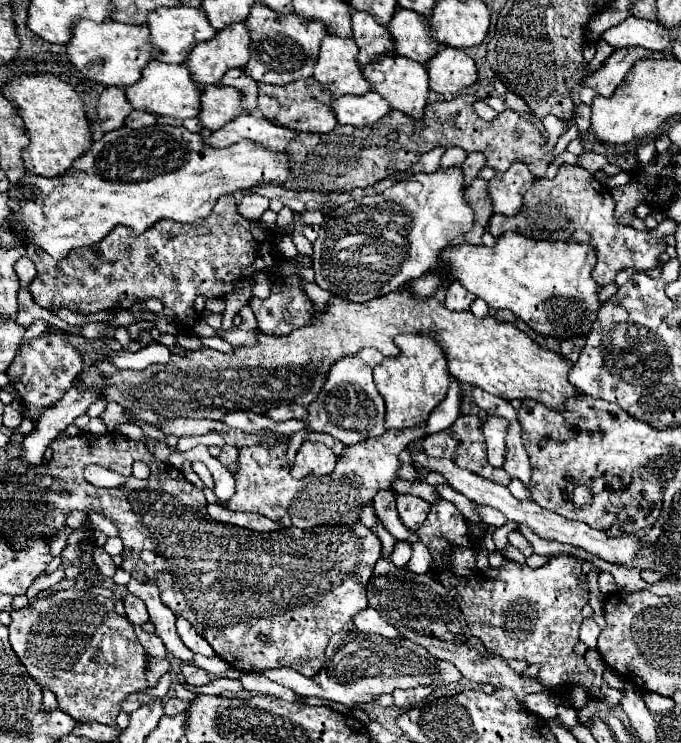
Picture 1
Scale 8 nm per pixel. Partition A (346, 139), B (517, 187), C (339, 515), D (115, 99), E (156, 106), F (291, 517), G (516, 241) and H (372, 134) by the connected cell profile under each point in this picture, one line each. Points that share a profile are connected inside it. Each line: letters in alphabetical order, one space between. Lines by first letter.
A H
B
C F
D
E
G

